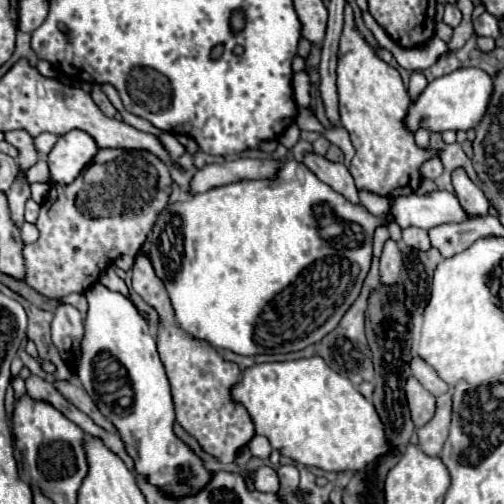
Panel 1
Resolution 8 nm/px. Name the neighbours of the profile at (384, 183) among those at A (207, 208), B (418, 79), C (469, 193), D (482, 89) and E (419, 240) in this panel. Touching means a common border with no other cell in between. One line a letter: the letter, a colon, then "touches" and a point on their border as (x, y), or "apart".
A: touches (403, 195)
B: touches (408, 95)
C: apart
D: touches (404, 120)
E: apart

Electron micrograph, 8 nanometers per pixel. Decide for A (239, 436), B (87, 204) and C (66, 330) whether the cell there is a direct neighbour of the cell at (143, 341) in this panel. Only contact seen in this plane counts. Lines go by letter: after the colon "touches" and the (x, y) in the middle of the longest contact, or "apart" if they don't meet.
A: touches (166, 375)
B: touches (90, 287)
C: touches (81, 342)

